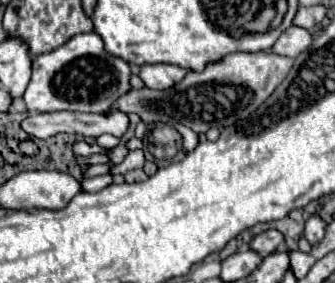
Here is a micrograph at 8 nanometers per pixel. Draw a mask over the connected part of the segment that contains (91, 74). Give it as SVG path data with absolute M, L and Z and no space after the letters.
M95 32L77 34L63 46L33 60L33 76L23 94L29 112L107 112L115 100L131 92L131 64L111 56Z

